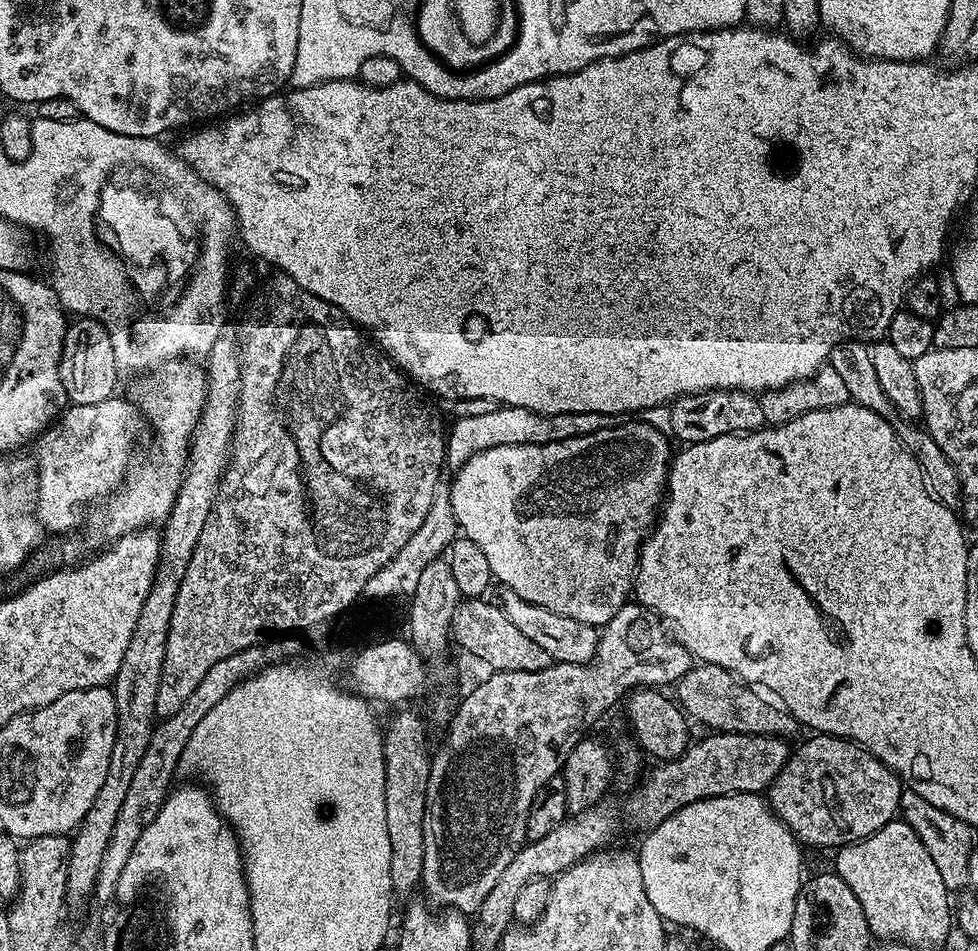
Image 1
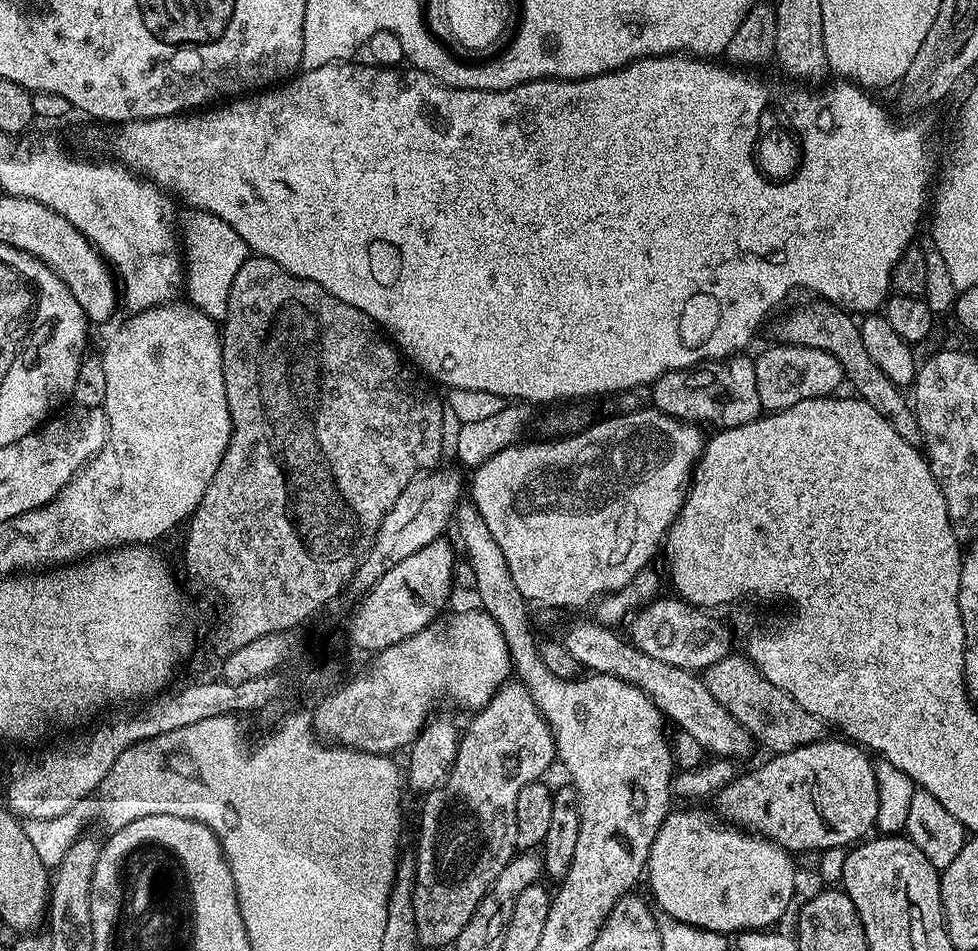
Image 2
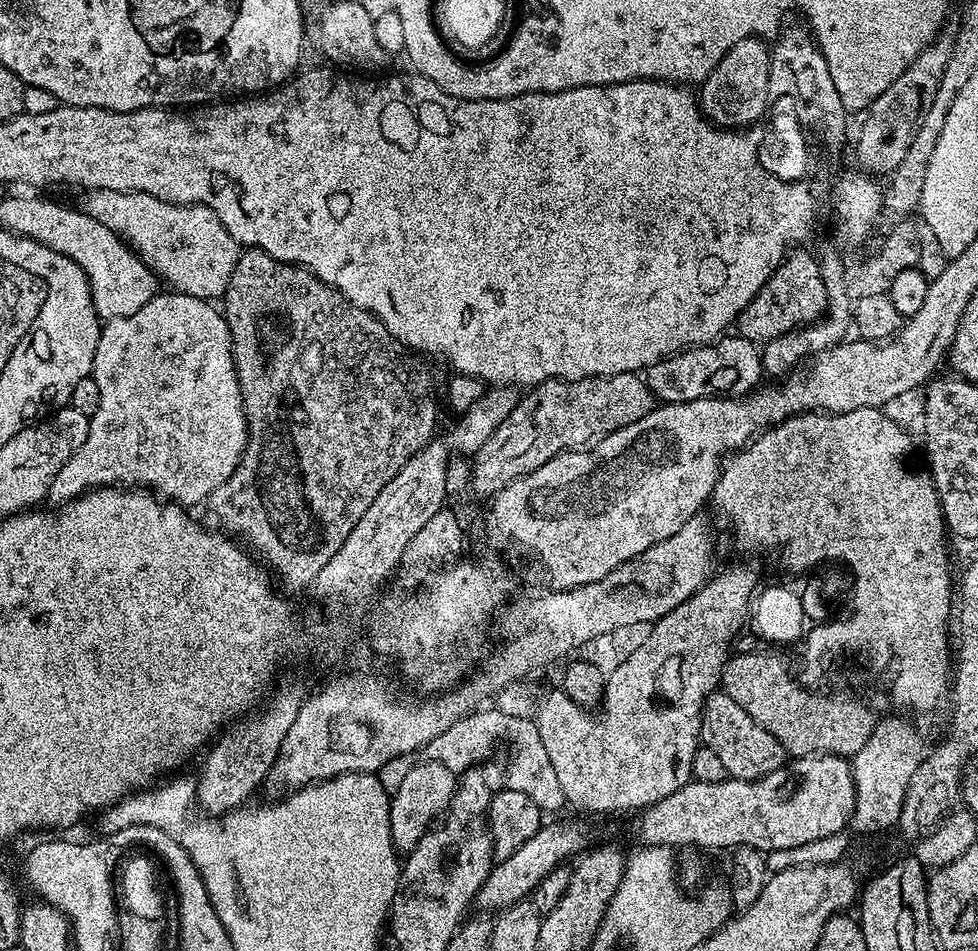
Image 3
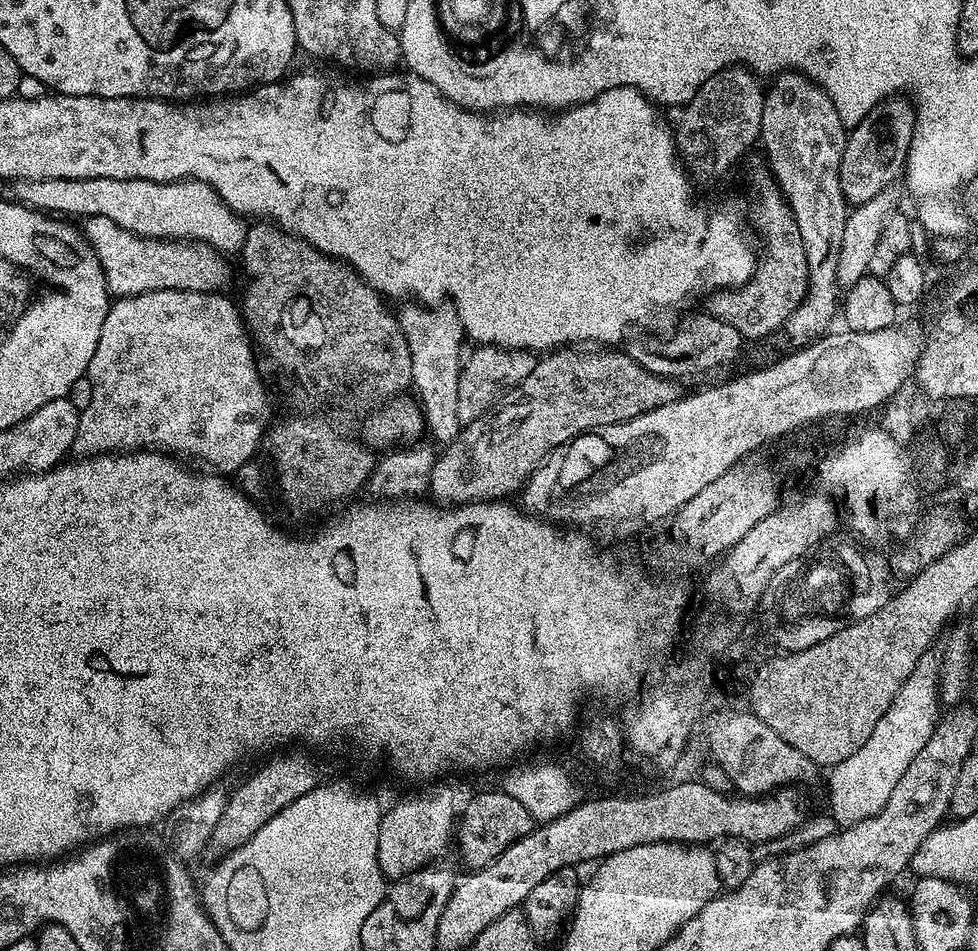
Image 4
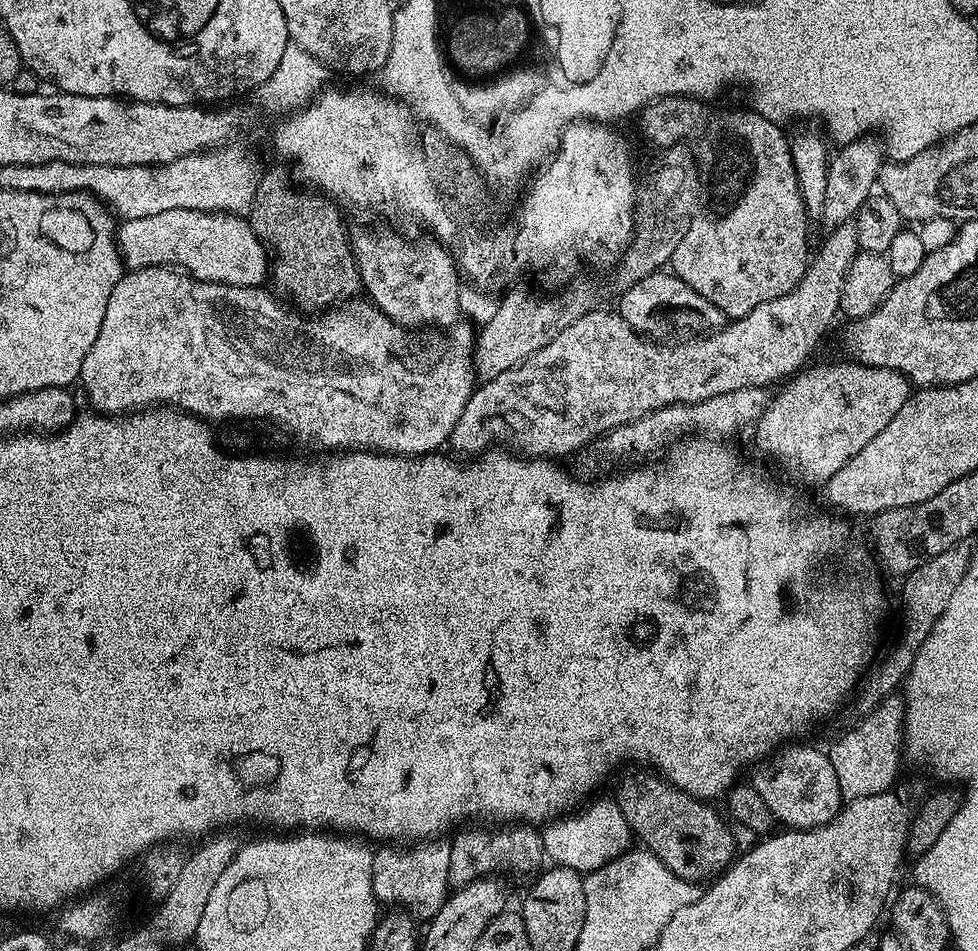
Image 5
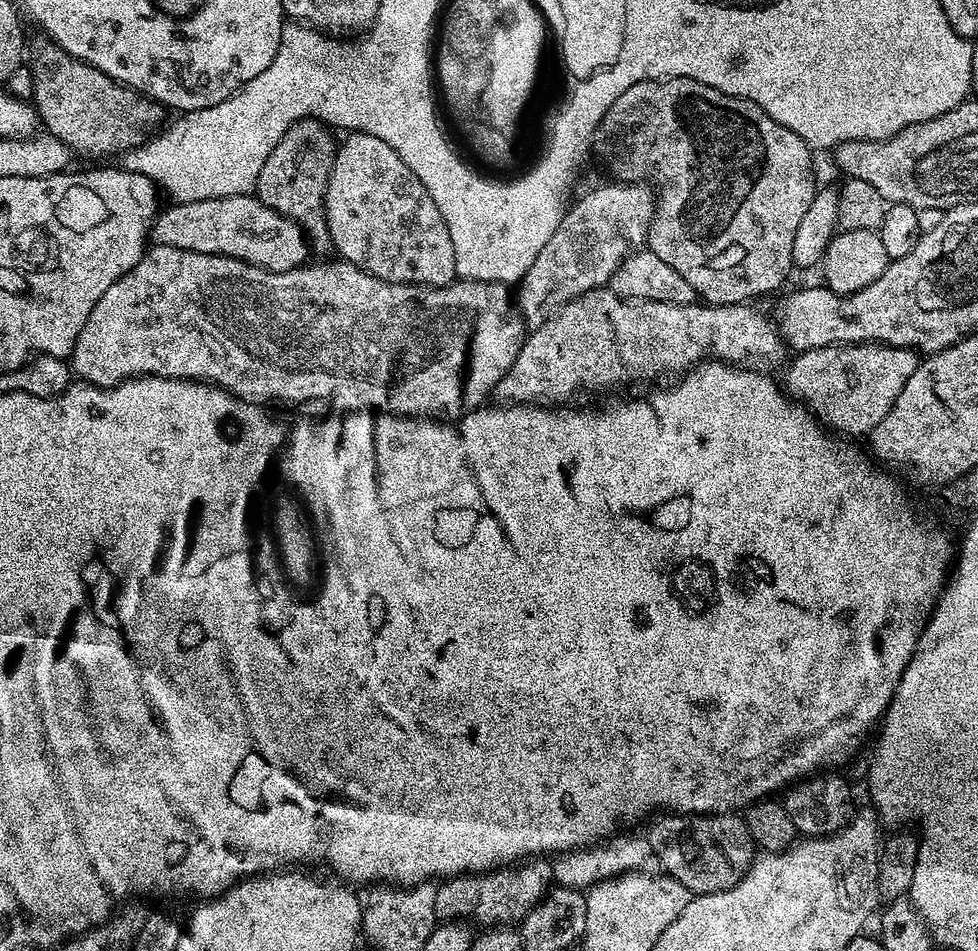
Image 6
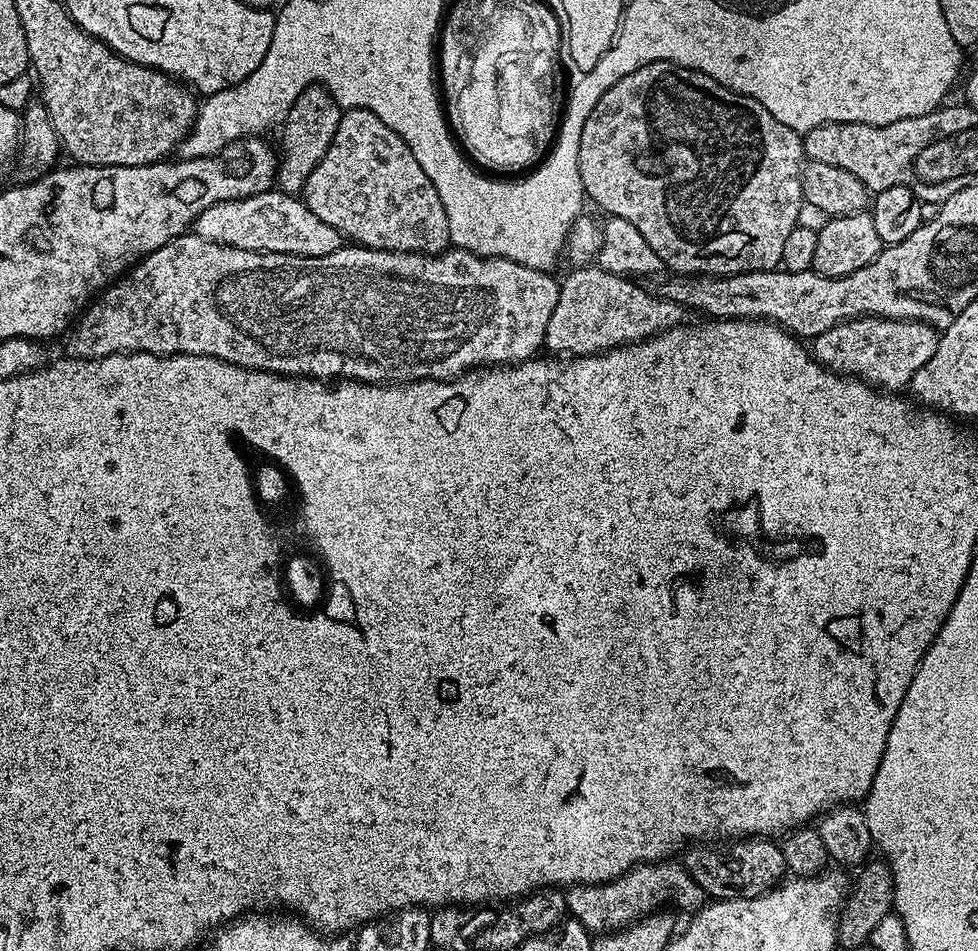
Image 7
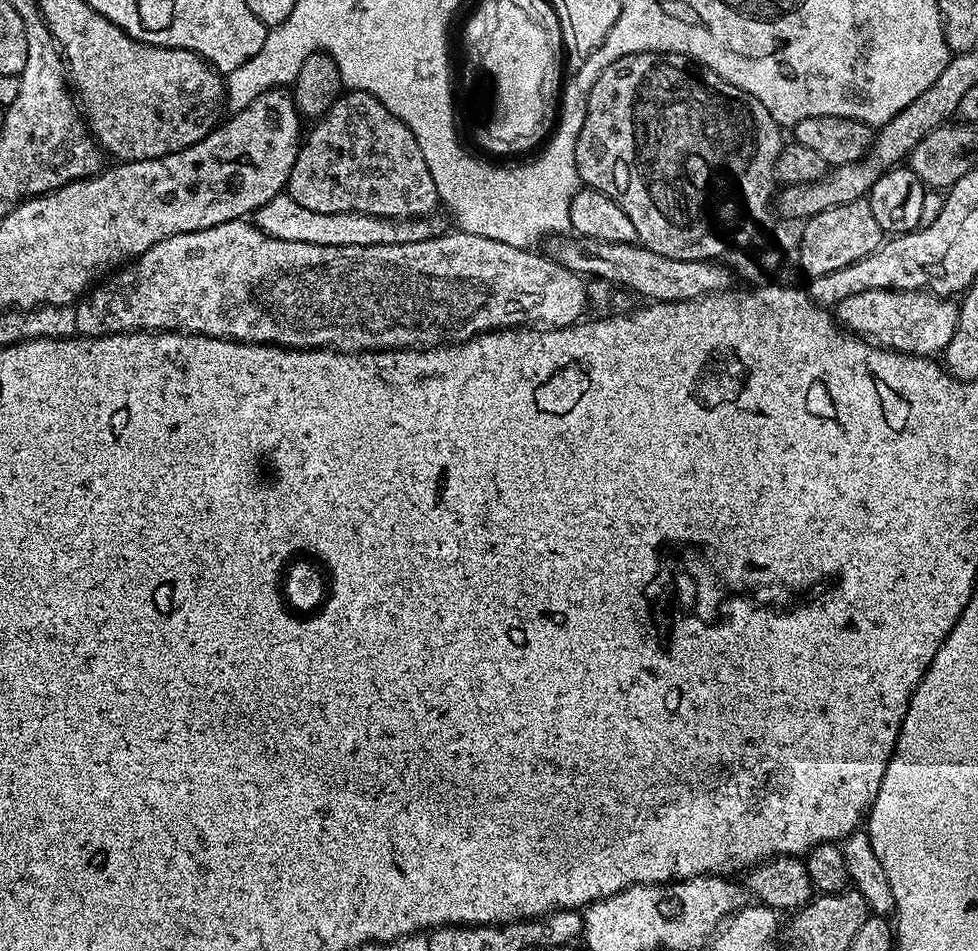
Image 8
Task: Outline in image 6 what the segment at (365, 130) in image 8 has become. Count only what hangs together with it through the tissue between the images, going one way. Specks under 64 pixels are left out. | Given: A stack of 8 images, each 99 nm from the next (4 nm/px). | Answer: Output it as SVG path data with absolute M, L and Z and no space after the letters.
M355 130L345 136L348 137L339 141L324 191L324 217L332 248L340 251L337 252L339 259L391 284L422 284L433 288L451 284L457 279L454 242L450 242L450 230L446 230L446 222L442 222L442 210L434 206L434 198L430 198L426 186L422 186L414 170L398 158L394 146L382 142L382 138Z

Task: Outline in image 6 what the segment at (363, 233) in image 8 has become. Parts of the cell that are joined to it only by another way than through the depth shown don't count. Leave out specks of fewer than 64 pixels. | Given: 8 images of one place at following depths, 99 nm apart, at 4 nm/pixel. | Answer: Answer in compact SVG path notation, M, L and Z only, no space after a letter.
M255 195L223 196L185 204L172 202L169 205L152 223L150 236L156 244L238 258L271 272L294 270L309 259L310 241L304 229L263 204Z

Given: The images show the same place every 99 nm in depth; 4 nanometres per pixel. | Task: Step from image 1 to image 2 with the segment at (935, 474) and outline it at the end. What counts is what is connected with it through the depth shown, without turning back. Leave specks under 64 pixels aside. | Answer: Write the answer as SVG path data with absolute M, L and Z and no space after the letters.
M819 298L811 301L813 304L804 304L801 308L793 310L789 316L784 316L776 325L773 326L772 332L777 336L780 344L794 344L802 348L817 348L823 352L834 354L842 366L847 383L852 383L851 391L859 399L865 400L894 430L898 430L898 435L906 438L906 442L917 446L923 445L924 435L918 426L913 405L904 401L901 389L874 362L870 362L870 354L866 354L866 345L862 343L862 334L860 325L849 313L842 308L837 308L834 304L829 304L827 300Z

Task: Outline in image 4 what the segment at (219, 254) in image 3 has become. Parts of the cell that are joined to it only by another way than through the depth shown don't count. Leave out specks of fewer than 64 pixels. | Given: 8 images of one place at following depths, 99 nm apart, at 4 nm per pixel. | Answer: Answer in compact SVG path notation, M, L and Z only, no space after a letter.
M40 179L15 181L11 188L17 203L36 211L68 216L82 214L84 218L106 217L140 236L201 240L226 254L237 253L248 236L247 221L245 223L245 219L234 212L214 186L201 180Z

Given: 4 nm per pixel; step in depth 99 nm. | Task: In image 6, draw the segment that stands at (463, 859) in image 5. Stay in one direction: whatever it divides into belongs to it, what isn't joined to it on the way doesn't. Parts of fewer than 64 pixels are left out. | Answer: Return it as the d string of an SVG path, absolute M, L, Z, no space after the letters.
M524 858L507 866L497 866L490 872L473 872L462 876L449 876L436 884L434 914L440 922L464 922L471 914L480 926L512 926L523 918L531 908L553 887L552 860L548 858Z

